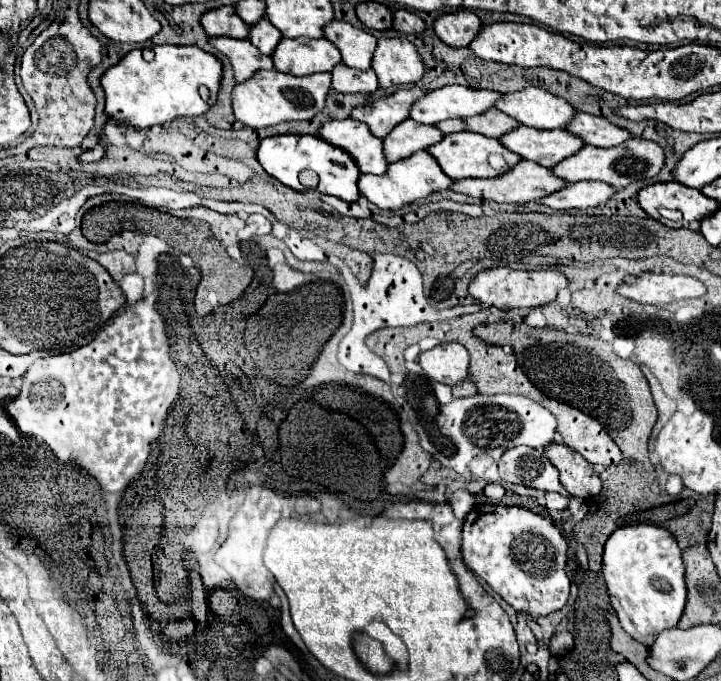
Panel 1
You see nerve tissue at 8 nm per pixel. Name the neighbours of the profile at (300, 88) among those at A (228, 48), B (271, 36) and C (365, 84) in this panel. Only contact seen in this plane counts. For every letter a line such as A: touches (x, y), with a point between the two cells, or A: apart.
A: touches (255, 74)
B: apart
C: touches (331, 80)

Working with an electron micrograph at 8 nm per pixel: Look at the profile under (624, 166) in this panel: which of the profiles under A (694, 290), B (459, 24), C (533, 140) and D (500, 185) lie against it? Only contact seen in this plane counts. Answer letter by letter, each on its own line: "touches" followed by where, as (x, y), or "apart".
A: apart
B: apart
C: touches (569, 156)
D: touches (559, 176)

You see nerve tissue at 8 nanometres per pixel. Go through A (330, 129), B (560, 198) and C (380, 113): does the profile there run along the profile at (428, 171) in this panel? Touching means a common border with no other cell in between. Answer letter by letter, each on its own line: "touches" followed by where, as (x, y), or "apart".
A: touches (377, 174)
B: apart
C: apart

